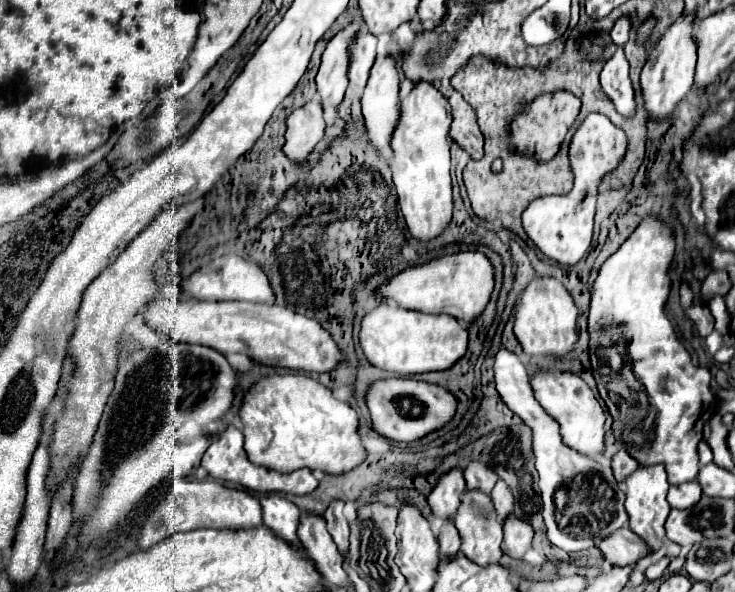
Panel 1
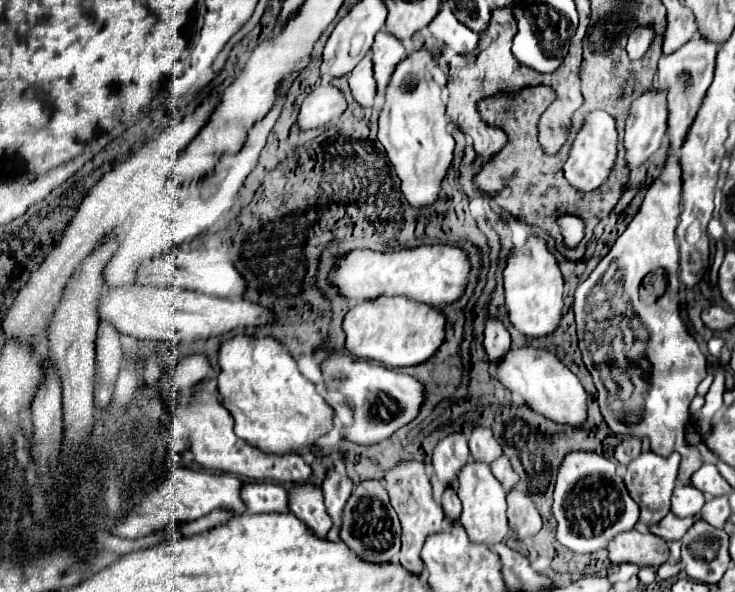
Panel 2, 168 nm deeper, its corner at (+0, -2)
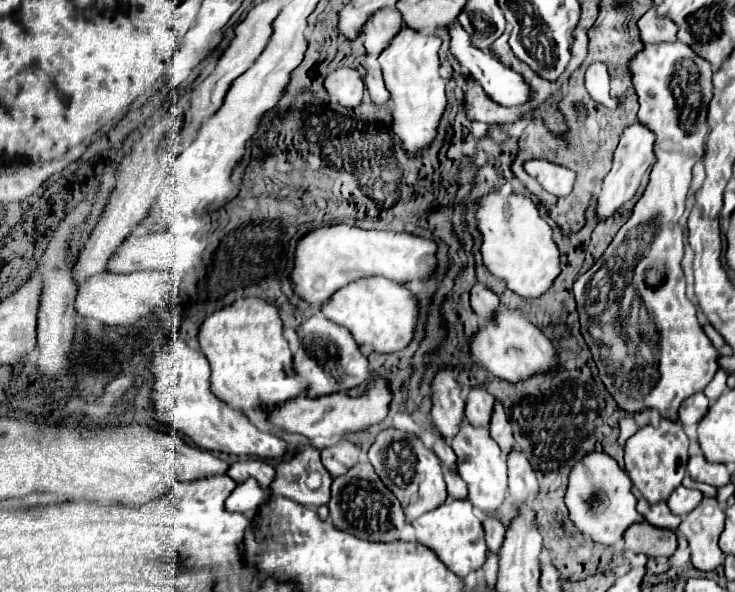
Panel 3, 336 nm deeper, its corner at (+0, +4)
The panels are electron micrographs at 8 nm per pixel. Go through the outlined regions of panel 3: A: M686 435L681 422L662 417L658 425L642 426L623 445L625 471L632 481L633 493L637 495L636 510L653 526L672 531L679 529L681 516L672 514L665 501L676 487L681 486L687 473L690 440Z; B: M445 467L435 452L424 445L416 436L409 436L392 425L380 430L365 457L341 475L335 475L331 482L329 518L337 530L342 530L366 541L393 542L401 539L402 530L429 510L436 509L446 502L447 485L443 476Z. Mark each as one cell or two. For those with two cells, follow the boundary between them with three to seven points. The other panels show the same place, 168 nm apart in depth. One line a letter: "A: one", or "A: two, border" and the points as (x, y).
A: two, border (633, 487), (649, 502), (664, 501)
B: two, border (365, 456), (373, 467), (375, 474), (398, 500), (407, 522)

